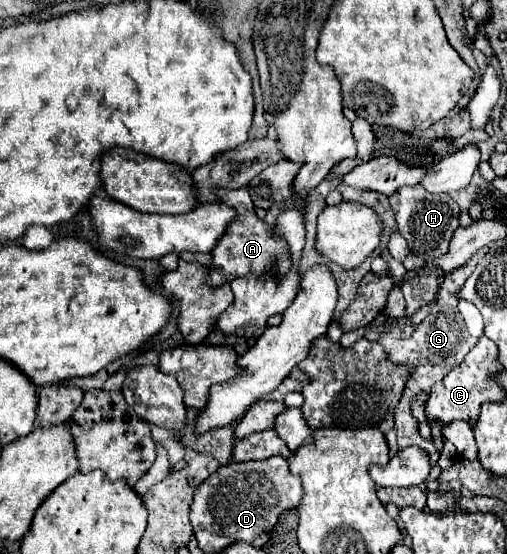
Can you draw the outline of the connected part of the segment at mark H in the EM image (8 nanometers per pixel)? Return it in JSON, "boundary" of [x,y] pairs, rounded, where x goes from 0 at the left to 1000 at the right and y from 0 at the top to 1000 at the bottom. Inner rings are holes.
{"boundary":[[[793,338],[793,345],[781,345],[769,352],[769,370],[781,388],[785,417],[805,435],[805,446],[817,460],[832,464],[836,471],[852,471],[860,464],[880,460],[884,439],[892,421],[903,413],[903,388],[907,374],[888,352],[852,352],[844,345],[832,345],[836,338]]]}

